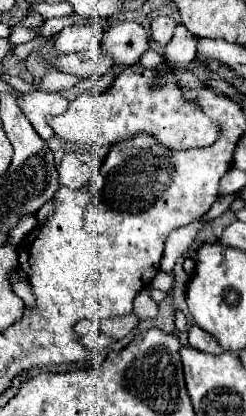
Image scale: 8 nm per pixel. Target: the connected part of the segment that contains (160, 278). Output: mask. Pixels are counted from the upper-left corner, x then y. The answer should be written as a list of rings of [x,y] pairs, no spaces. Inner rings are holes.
[[[160,271],[160,273],[152,279],[152,283],[150,283],[150,285],[166,293],[166,291],[170,291],[170,289],[172,289],[172,281],[174,281],[172,273],[164,273],[164,271]]]

